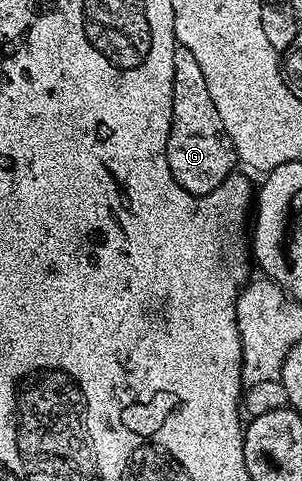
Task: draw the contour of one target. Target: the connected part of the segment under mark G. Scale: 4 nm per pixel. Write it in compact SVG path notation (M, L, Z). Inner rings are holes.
M180 46L173 51L173 117L165 153L175 182L179 182L190 197L216 193L220 189L217 187L228 178L233 164L238 163L235 146L227 130L223 130L215 102L211 102L211 90L207 90L203 70L199 70L195 54Z

